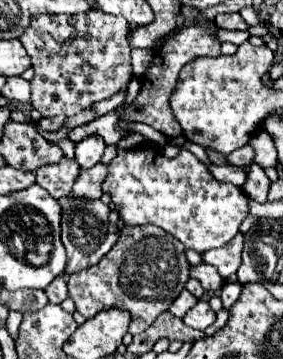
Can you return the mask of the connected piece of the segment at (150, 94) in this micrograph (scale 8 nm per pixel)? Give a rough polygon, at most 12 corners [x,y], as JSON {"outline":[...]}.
{"outline":[[202,27],[180,29],[156,49],[140,95],[118,117],[182,135],[168,99],[196,57],[218,57]]}

